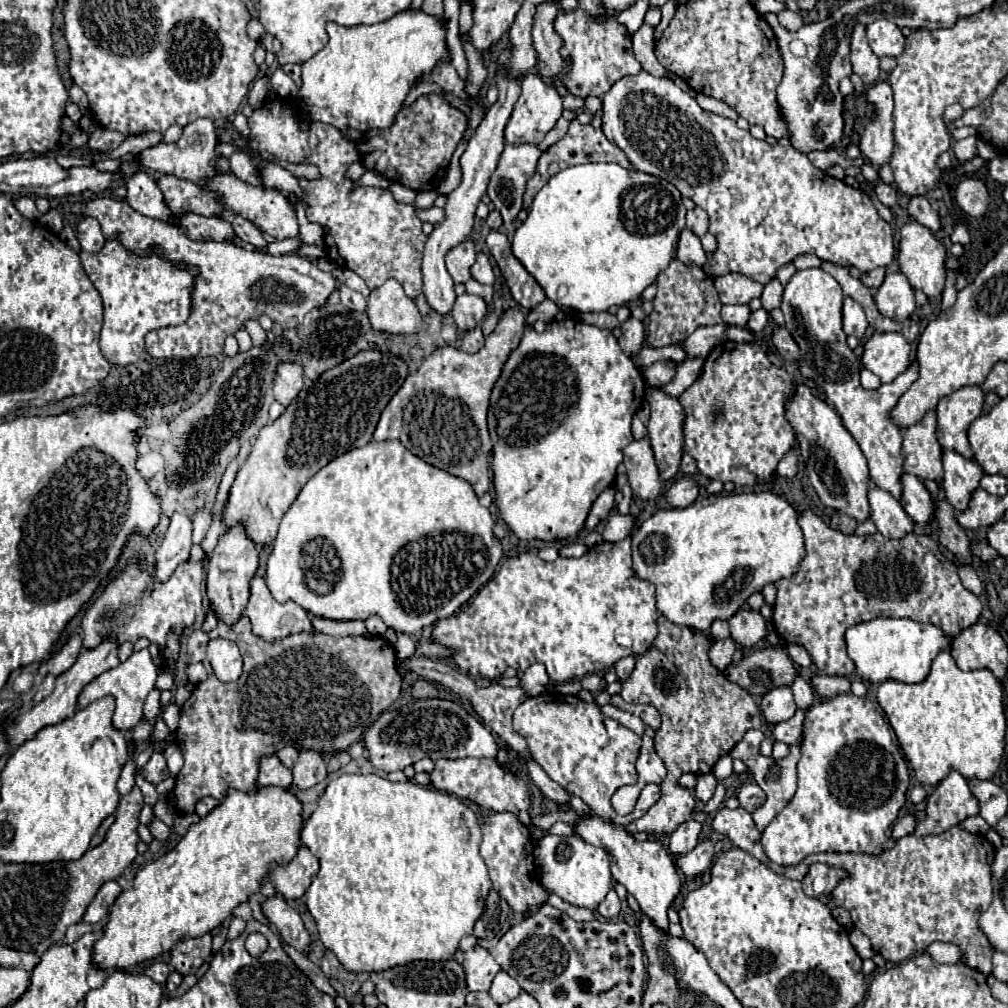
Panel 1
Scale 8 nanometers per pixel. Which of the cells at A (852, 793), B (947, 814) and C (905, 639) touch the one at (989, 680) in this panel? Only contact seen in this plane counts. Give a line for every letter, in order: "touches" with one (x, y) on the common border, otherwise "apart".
A: touches (905, 759)
B: touches (948, 774)
C: touches (921, 680)

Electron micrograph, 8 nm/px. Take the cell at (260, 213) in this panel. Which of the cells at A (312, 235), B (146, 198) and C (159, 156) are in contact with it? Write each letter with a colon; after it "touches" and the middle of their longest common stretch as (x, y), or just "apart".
A: touches (296, 217)
B: touches (164, 198)
C: touches (188, 180)

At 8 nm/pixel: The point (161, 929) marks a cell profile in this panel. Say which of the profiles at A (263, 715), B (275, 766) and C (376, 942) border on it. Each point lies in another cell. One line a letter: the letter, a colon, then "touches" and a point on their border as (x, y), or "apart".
A: touches (238, 790)
B: touches (274, 785)
C: touches (300, 833)

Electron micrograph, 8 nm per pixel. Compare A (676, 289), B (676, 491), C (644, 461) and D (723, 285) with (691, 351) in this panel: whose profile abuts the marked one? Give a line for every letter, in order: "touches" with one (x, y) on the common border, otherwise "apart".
A: touches (696, 329)
B: apart
C: apart
D: apart

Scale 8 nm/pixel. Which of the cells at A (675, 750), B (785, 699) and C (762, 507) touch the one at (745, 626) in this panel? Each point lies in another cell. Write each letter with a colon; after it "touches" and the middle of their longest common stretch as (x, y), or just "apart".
A: apart
B: apart
C: touches (735, 612)

